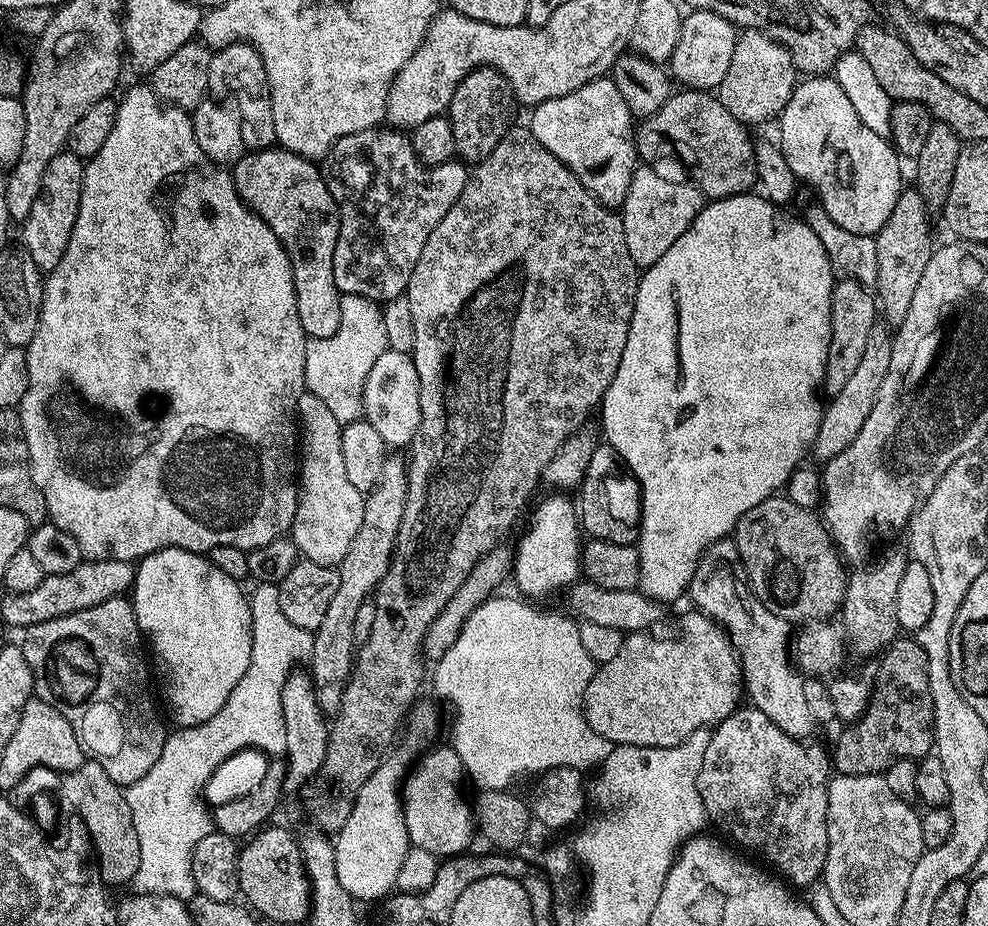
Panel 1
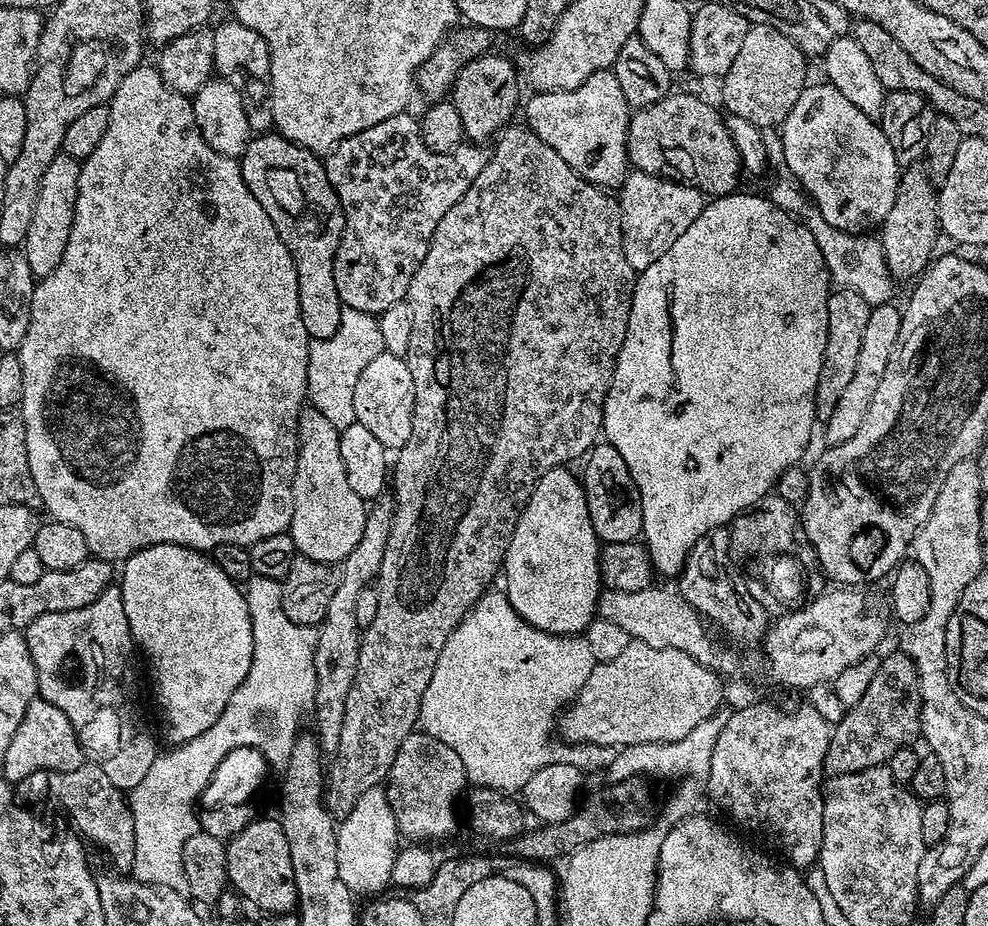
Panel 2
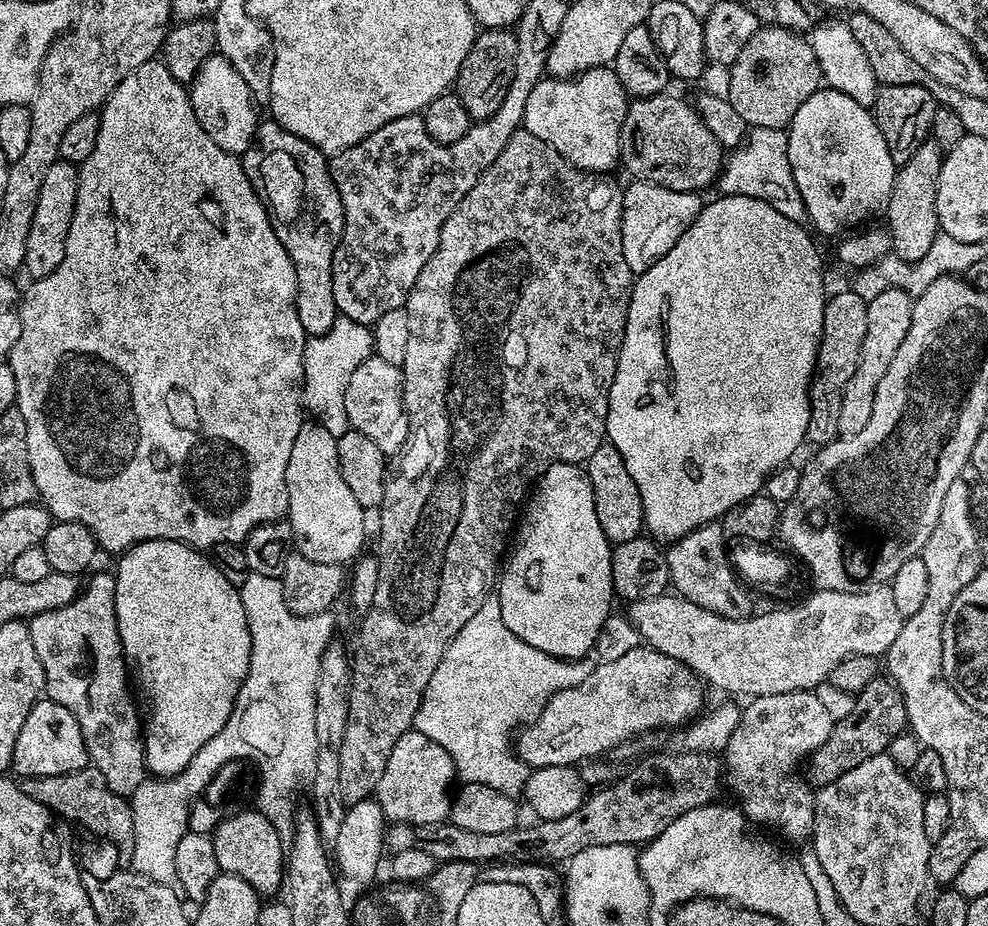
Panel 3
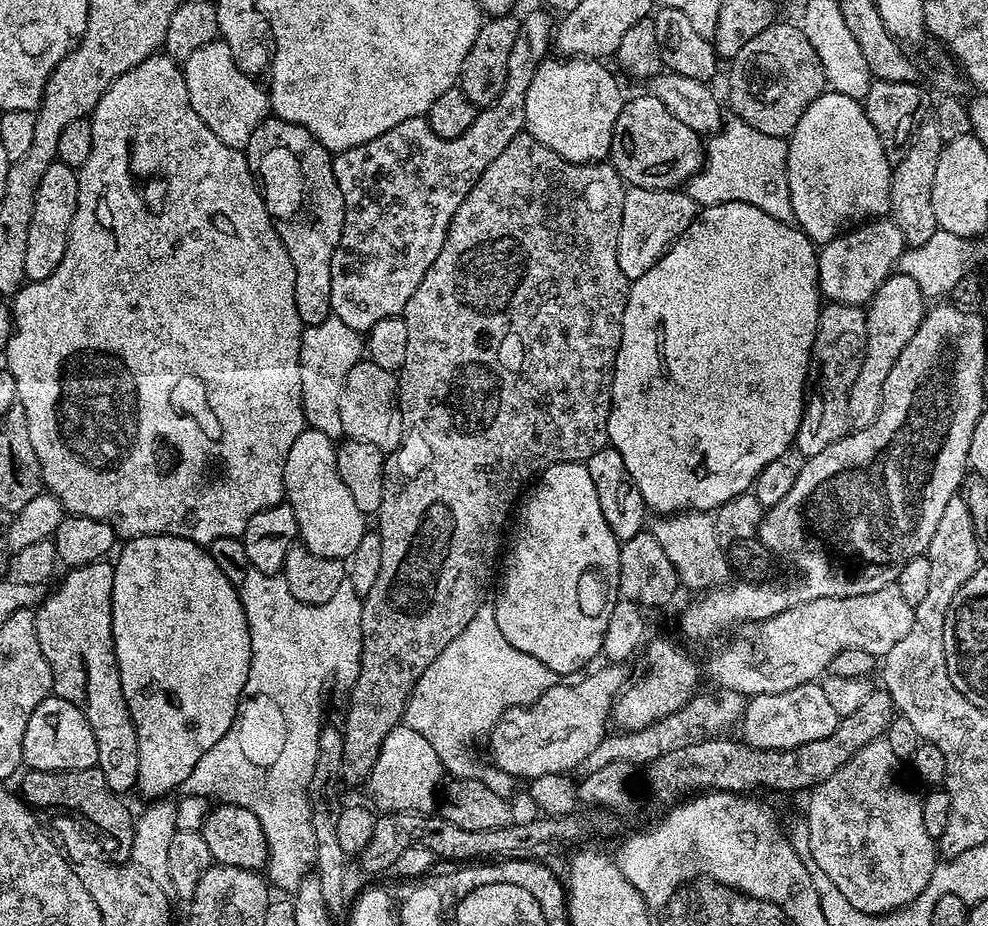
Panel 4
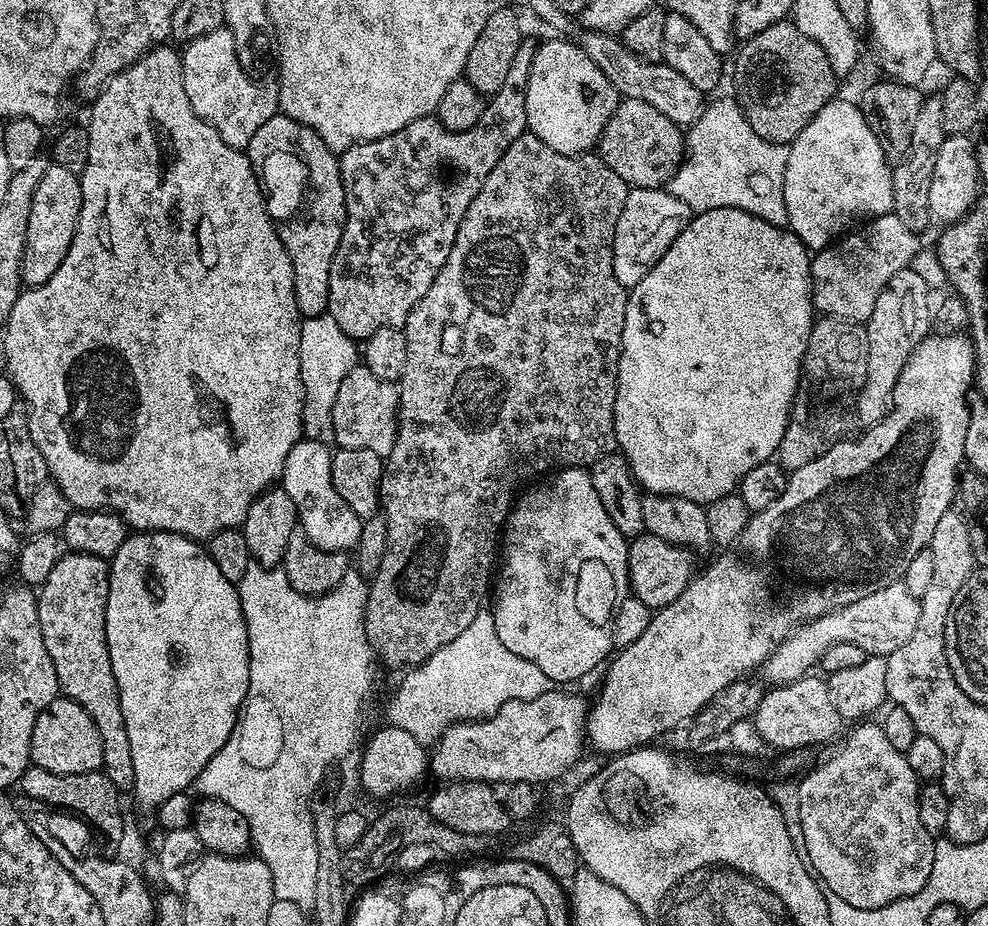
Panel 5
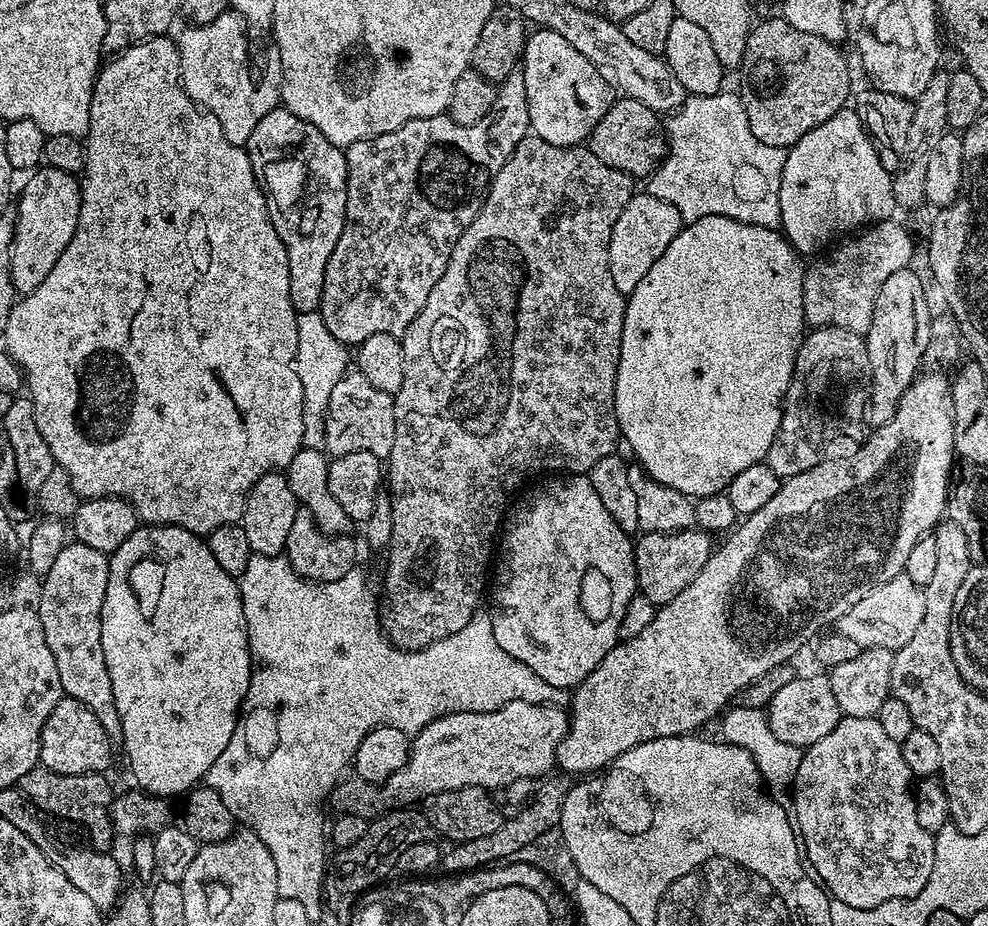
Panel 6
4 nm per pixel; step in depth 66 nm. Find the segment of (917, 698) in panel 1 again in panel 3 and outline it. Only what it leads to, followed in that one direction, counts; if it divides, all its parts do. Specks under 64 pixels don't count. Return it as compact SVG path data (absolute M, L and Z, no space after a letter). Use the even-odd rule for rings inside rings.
M878 678L870 682L856 696L854 710L846 714L846 718L835 721L830 730L830 738L818 746L806 761L806 779L817 789L825 788L830 782L842 778L846 770L854 770L858 762L866 756L879 756L888 747L888 743L905 731L908 722L904 695L896 689L891 679Z

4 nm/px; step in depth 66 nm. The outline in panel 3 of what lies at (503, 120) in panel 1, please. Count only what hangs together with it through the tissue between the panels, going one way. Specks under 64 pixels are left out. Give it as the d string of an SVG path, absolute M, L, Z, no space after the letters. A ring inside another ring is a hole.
M484 28L470 46L466 58L462 58L454 91L460 97L462 106L466 106L473 122L490 118L494 110L502 106L502 98L506 98L506 90L510 90L510 82L514 78L514 58L517 54L515 31L506 28Z

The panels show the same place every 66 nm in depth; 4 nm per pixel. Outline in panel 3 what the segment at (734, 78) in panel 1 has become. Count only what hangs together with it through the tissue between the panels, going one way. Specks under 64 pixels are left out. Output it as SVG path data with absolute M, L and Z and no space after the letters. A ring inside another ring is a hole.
M761 26L742 46L742 54L730 66L726 98L742 114L745 125L787 129L798 106L822 87L818 58L811 43L791 28Z

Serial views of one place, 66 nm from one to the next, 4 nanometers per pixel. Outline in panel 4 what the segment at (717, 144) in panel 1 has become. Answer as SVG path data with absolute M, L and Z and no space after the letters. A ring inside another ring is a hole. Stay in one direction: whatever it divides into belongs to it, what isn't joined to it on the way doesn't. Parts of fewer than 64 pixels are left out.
M650 94L625 99L622 114L614 122L610 163L614 171L633 188L676 190L699 174L706 159L701 133L690 130Z

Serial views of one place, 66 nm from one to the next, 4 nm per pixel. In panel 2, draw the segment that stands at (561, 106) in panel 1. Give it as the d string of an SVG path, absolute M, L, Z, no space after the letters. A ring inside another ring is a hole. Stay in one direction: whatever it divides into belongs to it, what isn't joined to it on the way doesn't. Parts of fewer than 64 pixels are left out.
M610 70L595 72L574 90L536 92L523 105L522 116L550 150L558 150L562 162L579 176L605 190L619 189L630 171L628 162L628 122L630 105L618 78Z

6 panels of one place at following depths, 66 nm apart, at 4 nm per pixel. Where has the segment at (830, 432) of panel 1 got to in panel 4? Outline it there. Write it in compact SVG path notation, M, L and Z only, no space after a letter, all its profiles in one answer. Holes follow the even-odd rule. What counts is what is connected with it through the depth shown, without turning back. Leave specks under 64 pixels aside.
M896 272L882 282L882 286L866 305L866 350L862 358L862 370L858 370L858 378L854 378L854 386L850 386L850 402L848 403L848 422L853 429L865 428L878 418L882 406L882 386L894 362L898 362L898 354L906 350L910 338L914 338L914 330L922 322L926 311L926 298L922 290L918 290L918 282L914 278L906 278L906 274Z

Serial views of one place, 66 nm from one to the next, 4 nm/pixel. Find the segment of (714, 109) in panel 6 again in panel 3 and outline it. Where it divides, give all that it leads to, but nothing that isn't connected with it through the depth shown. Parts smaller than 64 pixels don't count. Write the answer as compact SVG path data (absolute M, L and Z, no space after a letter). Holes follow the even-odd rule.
M749 127L746 132L746 142L727 153L724 167L718 177L718 188L725 196L758 198L774 206L778 214L786 214L786 218L799 224L804 224L808 220L806 202L802 202L802 194L790 170L788 134L783 128Z

